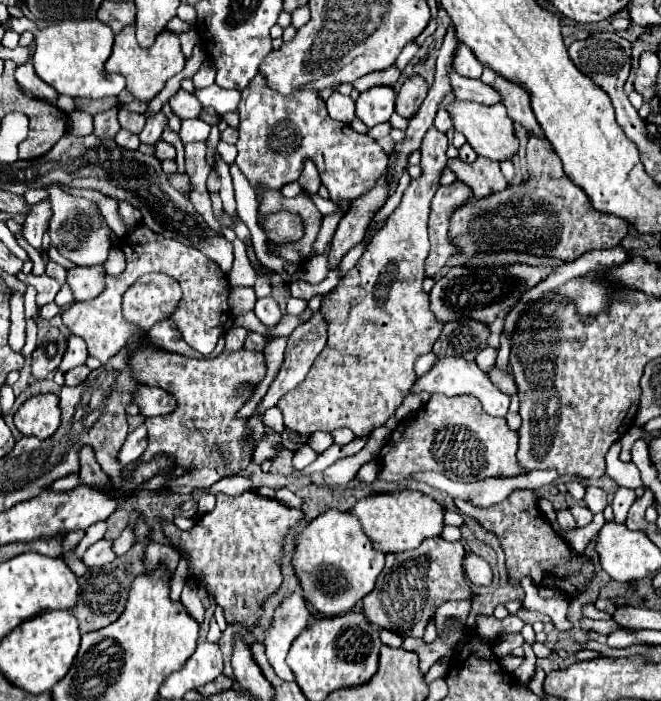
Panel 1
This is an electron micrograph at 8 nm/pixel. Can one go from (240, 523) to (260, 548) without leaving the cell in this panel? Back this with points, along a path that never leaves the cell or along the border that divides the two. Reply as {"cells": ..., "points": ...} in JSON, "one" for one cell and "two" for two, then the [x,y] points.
{"cells":"one","points":[[254,544]]}

